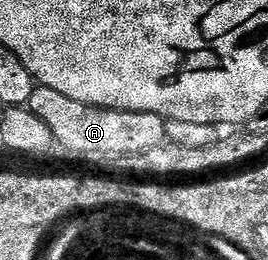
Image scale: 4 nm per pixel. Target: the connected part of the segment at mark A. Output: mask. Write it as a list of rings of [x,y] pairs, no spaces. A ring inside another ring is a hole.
[[[34,85],[27,108],[35,116],[39,116],[39,120],[43,120],[43,124],[47,124],[47,128],[51,128],[53,141],[58,147],[62,146],[63,149],[70,150],[71,153],[78,154],[81,158],[129,158],[129,160],[133,160],[139,154],[158,150],[167,142],[165,137],[166,119],[161,118],[158,114],[108,110],[98,106],[79,104],[79,100],[70,100],[68,96],[63,96],[63,92],[55,92],[55,88]]]

